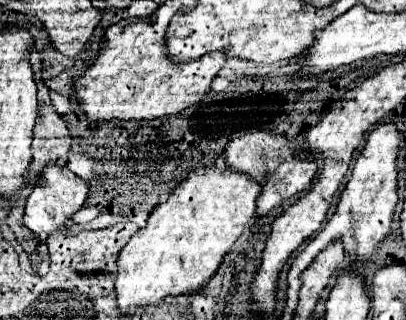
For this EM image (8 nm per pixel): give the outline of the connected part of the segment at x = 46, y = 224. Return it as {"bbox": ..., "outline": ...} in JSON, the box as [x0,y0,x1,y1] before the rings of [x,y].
{"bbox":[23,163,89,235],"outline":[[[49,163],[39,175],[33,187],[33,195],[27,197],[23,221],[35,235],[49,235],[53,231],[61,231],[67,219],[83,207],[87,193],[89,193],[87,181],[77,177],[73,171],[69,171],[69,167],[59,167]]]}

